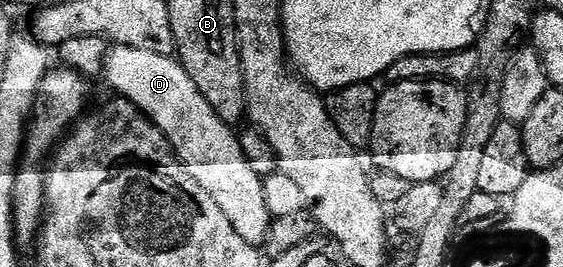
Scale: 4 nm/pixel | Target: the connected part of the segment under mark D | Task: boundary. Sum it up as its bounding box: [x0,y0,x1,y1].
[104,45,271,244]

